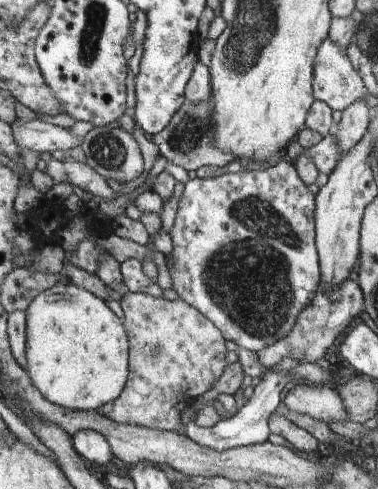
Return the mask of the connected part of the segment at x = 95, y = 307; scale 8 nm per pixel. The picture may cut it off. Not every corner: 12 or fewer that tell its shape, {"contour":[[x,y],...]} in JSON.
{"contour":[[57,283],[24,312],[45,400],[98,410],[129,377],[104,300]]}

